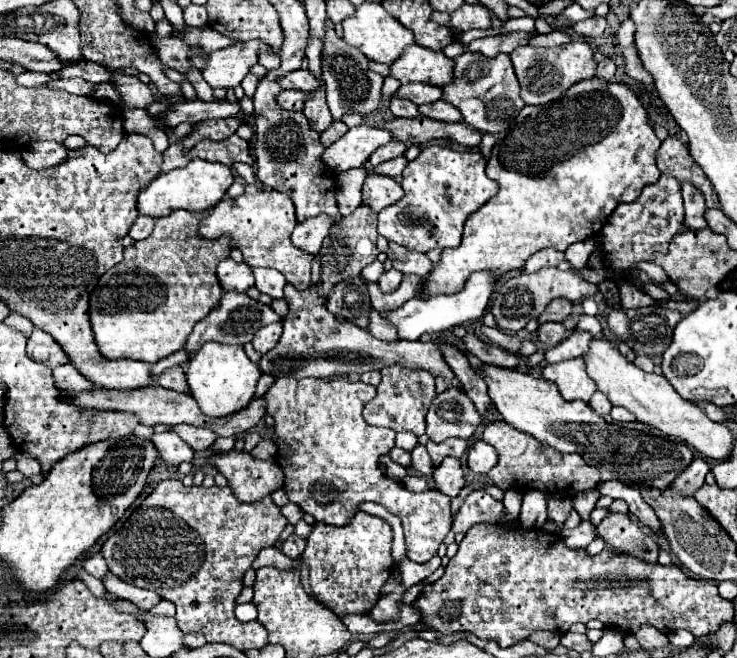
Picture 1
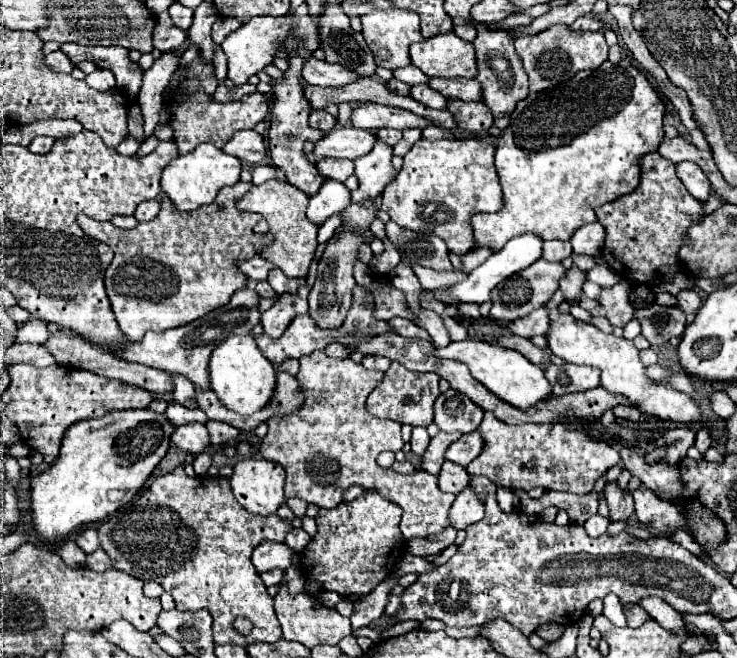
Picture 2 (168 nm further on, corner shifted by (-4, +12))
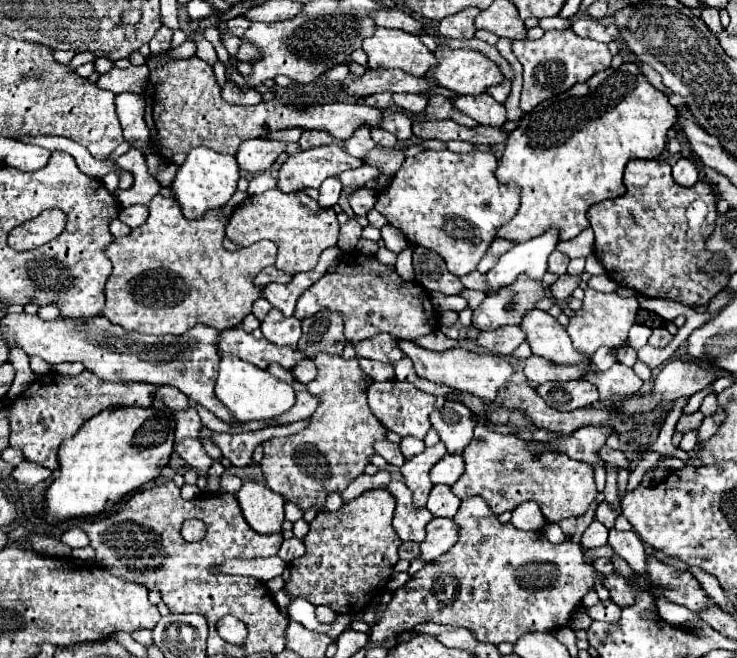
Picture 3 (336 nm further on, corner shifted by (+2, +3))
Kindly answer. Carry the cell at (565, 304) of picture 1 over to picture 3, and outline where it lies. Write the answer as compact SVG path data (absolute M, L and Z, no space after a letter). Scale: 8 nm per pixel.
M560 275L558 277L558 281L554 283L554 285L550 285L550 291L552 291L552 295L554 295L554 299L558 299L558 301L566 301L568 297L572 297L572 291L576 289L580 285L580 277L576 275Z

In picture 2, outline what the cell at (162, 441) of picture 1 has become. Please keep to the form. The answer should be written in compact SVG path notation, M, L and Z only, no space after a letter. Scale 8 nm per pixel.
M192 422L192 424L184 424L184 426L178 426L172 436L170 436L170 442L184 450L184 452L190 452L190 454L200 454L208 444L208 430L204 424L198 424L198 422Z

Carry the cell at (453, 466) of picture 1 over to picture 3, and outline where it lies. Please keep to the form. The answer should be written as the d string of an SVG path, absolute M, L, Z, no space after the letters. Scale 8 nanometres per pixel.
M434 485L426 507L434 517L454 517L460 507L460 499L452 495L448 485Z

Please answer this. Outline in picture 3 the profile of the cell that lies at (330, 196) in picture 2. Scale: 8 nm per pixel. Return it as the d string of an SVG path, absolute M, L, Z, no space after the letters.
M336 177L326 179L326 181L320 185L320 197L318 197L320 207L332 207L332 205L336 205L338 199L340 199L340 191L342 191L340 179L336 179Z

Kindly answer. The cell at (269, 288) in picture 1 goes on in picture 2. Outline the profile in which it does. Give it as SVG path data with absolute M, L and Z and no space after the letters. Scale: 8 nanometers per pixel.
M272 268L268 274L270 286L276 290L276 294L296 294L296 290L304 284L304 280L292 280L288 278L280 268Z

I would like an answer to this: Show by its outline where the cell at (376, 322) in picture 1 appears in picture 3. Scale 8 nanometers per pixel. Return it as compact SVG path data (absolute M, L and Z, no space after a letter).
M432 331L430 335L424 335L424 337L416 339L416 345L426 347L430 351L446 351L446 349L456 347L458 341L456 339L448 339L442 331Z

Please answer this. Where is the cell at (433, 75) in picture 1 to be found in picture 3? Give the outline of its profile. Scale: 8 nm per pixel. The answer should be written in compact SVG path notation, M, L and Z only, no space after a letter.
M438 47L434 55L440 65L430 69L426 77L438 81L442 87L452 89L460 95L482 95L488 93L492 85L504 81L500 67L476 49Z

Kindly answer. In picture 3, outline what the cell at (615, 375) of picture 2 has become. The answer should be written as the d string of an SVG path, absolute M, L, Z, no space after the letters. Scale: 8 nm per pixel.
M530 309L524 315L520 329L524 329L526 341L534 355L540 355L558 365L578 365L578 363L588 365L590 363L588 357L584 357L572 347L572 341L566 329L546 311Z

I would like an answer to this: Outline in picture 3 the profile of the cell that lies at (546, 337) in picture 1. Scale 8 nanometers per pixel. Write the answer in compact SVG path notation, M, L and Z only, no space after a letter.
M506 325L494 331L480 333L476 343L496 355L510 355L524 341L524 331L516 325Z

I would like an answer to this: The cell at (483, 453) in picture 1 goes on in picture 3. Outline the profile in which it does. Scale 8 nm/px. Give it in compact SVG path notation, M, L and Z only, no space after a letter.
M446 455L440 459L432 471L430 471L430 481L434 485L454 485L454 481L464 473L464 459L462 455Z

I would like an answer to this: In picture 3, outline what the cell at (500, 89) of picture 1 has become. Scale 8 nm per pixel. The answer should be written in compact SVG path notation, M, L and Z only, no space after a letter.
M506 79L504 83L500 83L500 85L492 87L488 93L490 93L498 103L504 103L504 101L506 101L506 97L510 95L510 81Z

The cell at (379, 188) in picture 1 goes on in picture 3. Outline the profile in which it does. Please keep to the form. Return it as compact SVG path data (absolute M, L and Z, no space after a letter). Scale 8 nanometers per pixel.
M360 125L360 129L356 129L356 133L352 137L348 137L348 141L342 143L344 151L356 157L364 157L376 143L370 137L370 129L368 125Z

